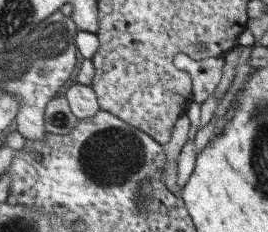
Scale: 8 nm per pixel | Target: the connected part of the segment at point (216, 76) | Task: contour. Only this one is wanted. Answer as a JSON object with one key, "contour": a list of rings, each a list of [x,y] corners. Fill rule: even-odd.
{"contour":[[[176,55],[175,65],[183,72],[189,72],[193,77],[193,102],[202,104],[208,97],[215,92],[223,77],[223,66],[225,57],[208,57],[201,61],[189,59],[185,55]],[[187,59],[187,61],[183,61]]]}

